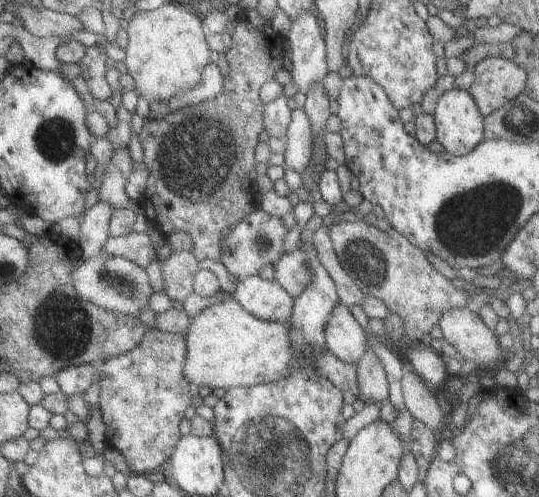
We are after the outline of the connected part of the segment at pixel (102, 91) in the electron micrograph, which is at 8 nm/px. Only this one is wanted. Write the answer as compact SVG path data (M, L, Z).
M96 45L85 48L85 55L76 63L79 65L81 79L84 79L87 91L95 101L107 99L112 92L105 81L105 59L106 55Z

